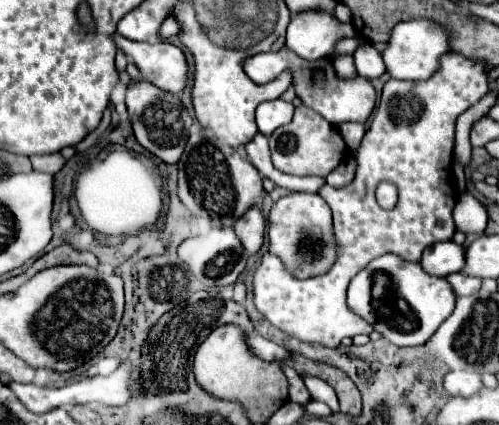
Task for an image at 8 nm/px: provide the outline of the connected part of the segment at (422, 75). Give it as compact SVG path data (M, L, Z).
M415 19L415 21L399 23L393 27L391 37L387 41L387 47L381 51L381 57L383 57L383 63L385 63L389 77L419 81L419 79L429 79L437 71L439 57L447 51L449 51L447 31L433 21Z

